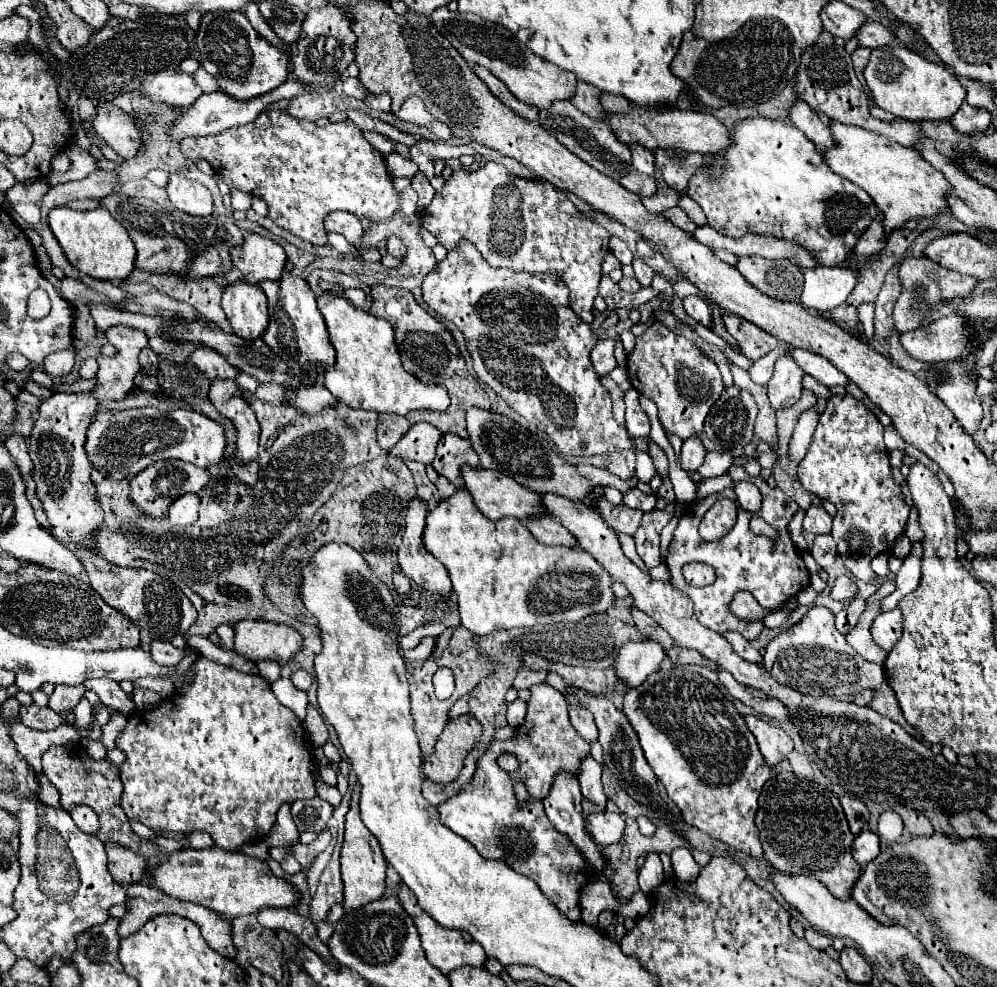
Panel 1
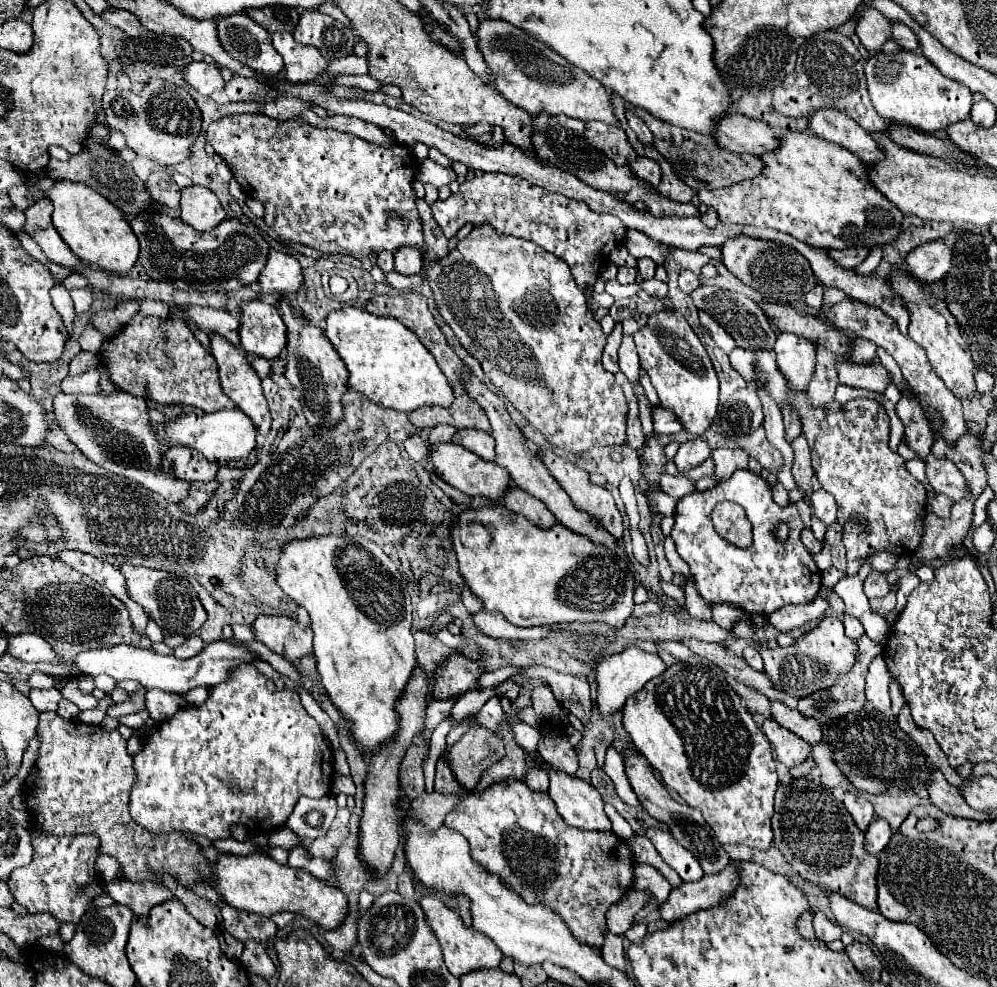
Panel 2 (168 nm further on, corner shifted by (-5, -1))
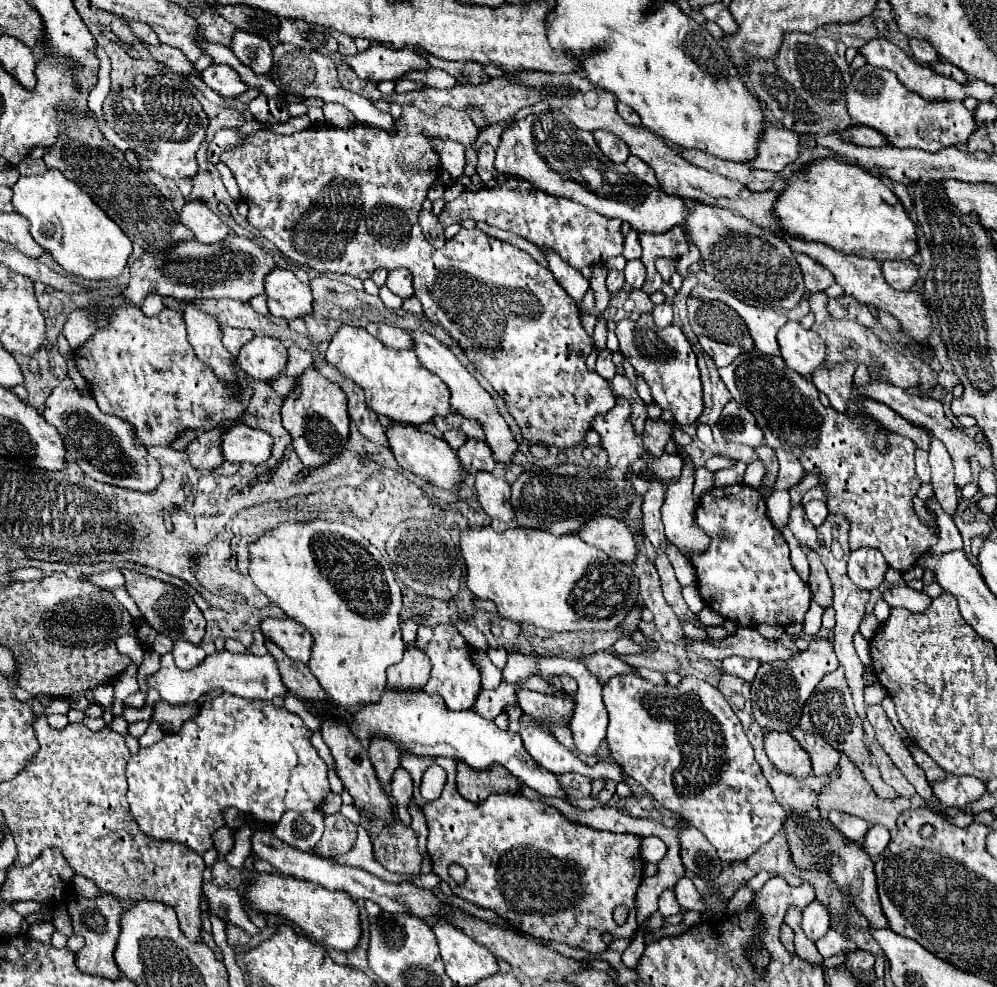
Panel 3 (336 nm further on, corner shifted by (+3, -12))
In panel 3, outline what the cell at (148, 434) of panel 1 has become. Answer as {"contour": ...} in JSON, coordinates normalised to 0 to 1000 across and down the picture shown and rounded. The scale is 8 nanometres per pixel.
{"contour":[[[234,430],[224,440],[222,454],[228,468],[264,470],[272,462],[274,444],[260,434],[252,434],[248,430]]]}

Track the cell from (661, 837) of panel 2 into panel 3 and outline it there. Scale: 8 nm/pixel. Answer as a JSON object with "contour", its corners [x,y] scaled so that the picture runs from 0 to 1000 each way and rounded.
{"contour":[[[651,847],[651,849],[643,849],[643,869],[647,873],[655,873],[659,875],[669,863],[669,857],[665,855],[665,851]]]}

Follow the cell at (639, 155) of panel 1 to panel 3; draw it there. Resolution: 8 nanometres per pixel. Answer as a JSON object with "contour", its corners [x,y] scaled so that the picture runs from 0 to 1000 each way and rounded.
{"contour":[[[619,103],[619,116],[621,116],[627,124],[631,124],[631,126],[635,126],[635,128],[643,128],[643,122],[641,122],[641,118],[637,116],[637,111],[635,111],[633,107],[629,107],[629,105],[625,105],[625,103]]]}

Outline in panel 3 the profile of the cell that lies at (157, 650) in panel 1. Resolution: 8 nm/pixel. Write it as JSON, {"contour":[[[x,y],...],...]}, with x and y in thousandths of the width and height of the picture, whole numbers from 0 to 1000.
{"contour":[[[178,648],[174,655],[174,665],[176,665],[176,673],[182,679],[192,679],[196,675],[200,675],[206,669],[206,659],[198,652],[192,652],[188,648]]]}

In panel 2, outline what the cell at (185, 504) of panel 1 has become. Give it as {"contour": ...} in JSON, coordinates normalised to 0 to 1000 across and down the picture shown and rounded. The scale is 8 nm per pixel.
{"contour":[[[57,398],[53,404],[59,433],[83,457],[87,465],[105,473],[115,481],[137,487],[149,497],[159,499],[172,510],[182,510],[190,502],[190,489],[178,487],[159,477],[161,449],[155,443],[155,433],[149,427],[145,404],[129,398],[113,398],[111,402],[99,400],[65,400]]]}

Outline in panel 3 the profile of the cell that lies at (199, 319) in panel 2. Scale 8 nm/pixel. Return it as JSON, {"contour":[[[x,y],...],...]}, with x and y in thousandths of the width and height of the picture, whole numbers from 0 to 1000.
{"contour":[[[224,330],[224,351],[232,357],[232,361],[236,363],[242,355],[242,351],[246,351],[256,338],[252,334],[242,334],[242,332],[230,332]]]}

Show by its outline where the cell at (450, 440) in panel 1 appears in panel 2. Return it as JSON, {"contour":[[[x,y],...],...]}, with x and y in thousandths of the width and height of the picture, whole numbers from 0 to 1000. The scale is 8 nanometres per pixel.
{"contour":[[[464,435],[464,437],[456,439],[452,449],[464,451],[466,455],[478,459],[480,463],[484,463],[488,467],[496,465],[496,445],[490,439],[484,439],[478,435]]]}

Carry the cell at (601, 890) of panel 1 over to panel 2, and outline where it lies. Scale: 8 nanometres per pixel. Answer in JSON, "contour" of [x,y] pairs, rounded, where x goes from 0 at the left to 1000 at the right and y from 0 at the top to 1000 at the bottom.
{"contour":[[[607,945],[607,955],[603,959],[605,972],[609,974],[609,978],[629,984],[629,974],[627,974],[627,966],[625,966],[625,957],[623,957],[623,949],[615,947],[615,945]]]}

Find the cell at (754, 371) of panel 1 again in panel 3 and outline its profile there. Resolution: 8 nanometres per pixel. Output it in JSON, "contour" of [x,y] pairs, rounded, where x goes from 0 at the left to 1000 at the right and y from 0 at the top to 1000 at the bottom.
{"contour":[[[790,496],[777,497],[769,505],[769,522],[777,533],[787,533],[791,529],[792,518],[793,509]]]}

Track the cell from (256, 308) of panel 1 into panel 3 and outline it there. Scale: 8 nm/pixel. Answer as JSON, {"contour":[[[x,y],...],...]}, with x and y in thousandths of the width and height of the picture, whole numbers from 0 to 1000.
{"contour":[[[254,342],[242,353],[238,369],[248,381],[262,387],[278,385],[288,371],[288,353],[278,342]]]}

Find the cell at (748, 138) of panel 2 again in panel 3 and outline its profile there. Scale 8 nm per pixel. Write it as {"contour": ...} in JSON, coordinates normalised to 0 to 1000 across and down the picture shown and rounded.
{"contour":[[[767,130],[765,144],[761,146],[761,156],[755,164],[751,164],[753,170],[763,170],[771,174],[783,174],[787,168],[795,166],[801,160],[801,136],[791,134],[789,130]]]}

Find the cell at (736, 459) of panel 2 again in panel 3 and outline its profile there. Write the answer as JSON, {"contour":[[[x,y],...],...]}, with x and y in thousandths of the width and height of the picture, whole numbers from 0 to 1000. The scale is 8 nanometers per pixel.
{"contour":[[[741,468],[741,470],[737,470],[735,474],[717,478],[717,484],[715,484],[717,492],[719,492],[719,494],[727,494],[727,492],[733,492],[733,490],[741,490],[741,488],[745,486],[747,474],[749,474],[749,470],[747,470],[747,468]]]}

